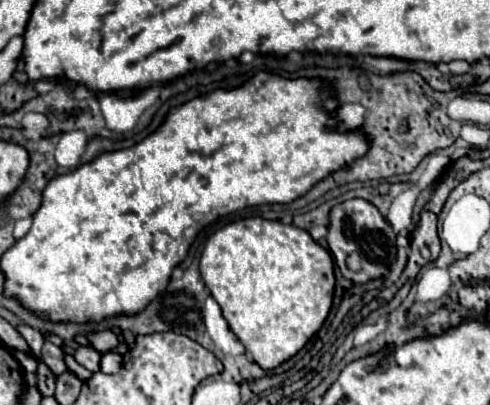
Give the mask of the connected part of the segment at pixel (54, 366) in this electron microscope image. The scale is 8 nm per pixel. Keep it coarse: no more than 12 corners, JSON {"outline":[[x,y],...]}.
{"outline":[[45,341],[41,359],[53,375],[67,371],[63,351]]}

